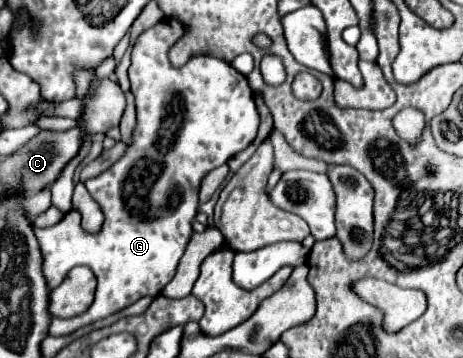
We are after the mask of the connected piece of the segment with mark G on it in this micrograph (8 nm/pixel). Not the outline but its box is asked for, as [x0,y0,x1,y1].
[33,19,259,337]

